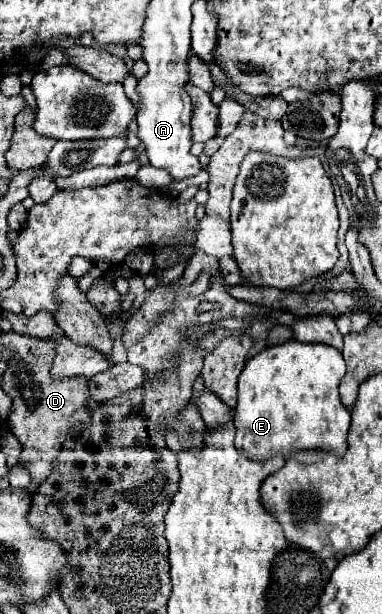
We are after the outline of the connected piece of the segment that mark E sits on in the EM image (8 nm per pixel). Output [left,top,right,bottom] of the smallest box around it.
[235,339,351,461]

